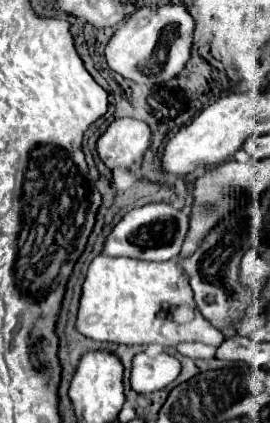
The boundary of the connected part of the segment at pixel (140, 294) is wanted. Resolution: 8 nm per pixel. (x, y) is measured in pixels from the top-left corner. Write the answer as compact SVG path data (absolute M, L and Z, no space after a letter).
M100 254L88 268L76 326L84 336L116 344L178 346L180 342L204 342L220 346L224 342L224 336L194 306L190 280L178 266L178 260L144 262Z

